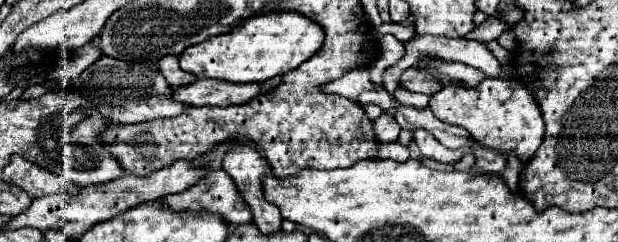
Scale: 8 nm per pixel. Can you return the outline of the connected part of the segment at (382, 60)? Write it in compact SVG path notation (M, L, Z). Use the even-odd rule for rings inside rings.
M383 35L379 39L379 57L370 68L370 79L375 85L383 85L382 72L397 61L401 61L405 55L405 43L397 41L393 35Z

